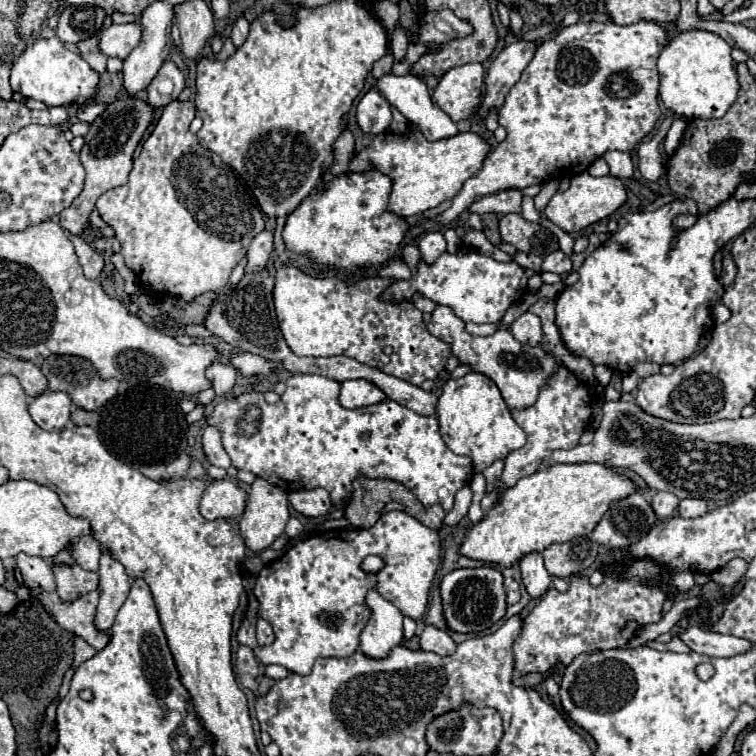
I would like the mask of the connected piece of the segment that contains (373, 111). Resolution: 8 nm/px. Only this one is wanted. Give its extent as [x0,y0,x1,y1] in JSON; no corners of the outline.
[356,89,392,135]

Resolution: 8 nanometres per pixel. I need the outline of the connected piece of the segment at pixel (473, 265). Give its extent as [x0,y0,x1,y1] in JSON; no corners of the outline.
[378,247,528,323]

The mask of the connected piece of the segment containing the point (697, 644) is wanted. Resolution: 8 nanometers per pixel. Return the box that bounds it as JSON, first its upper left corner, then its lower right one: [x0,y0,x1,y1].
[676,625,752,657]

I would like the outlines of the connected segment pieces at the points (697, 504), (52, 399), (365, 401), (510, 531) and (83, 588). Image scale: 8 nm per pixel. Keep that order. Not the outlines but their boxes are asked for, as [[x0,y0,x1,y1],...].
[[678,499,708,519],[28,389,72,431],[340,379,386,409],[458,463,638,567],[52,563,98,601]]

